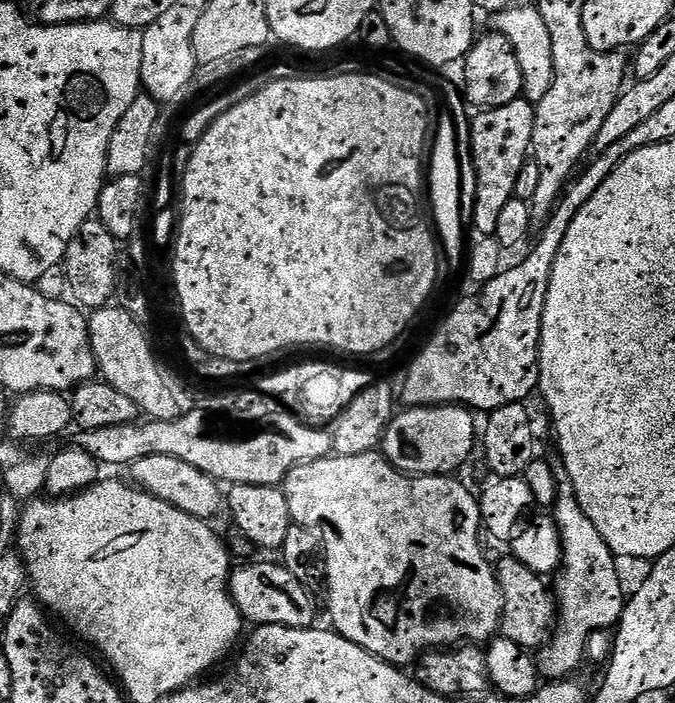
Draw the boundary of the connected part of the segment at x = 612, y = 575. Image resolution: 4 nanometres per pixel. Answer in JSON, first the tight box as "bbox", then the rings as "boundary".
{"bbox":[538,458,626,682],"boundary":[[[559,458],[553,459],[551,465],[556,479],[556,503],[550,509],[550,516],[560,532],[563,563],[554,576],[558,623],[550,639],[539,649],[538,665],[539,675],[555,682],[565,679],[566,674],[576,674],[572,672],[578,671],[580,663],[586,660],[588,640],[595,632],[617,627],[624,612],[626,597],[618,582],[616,557],[612,555],[610,546],[606,546],[602,534],[598,534],[594,522],[590,522],[582,506],[578,506],[570,474],[566,474]]]}

